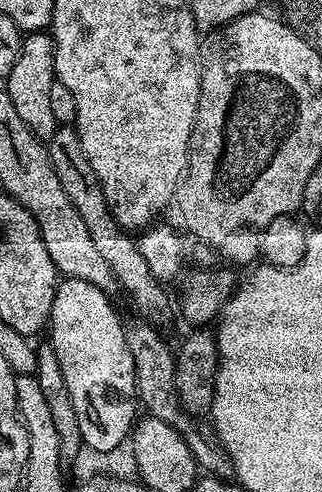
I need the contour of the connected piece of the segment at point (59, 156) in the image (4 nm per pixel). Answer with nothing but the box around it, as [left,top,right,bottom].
[48,125,172,329]

